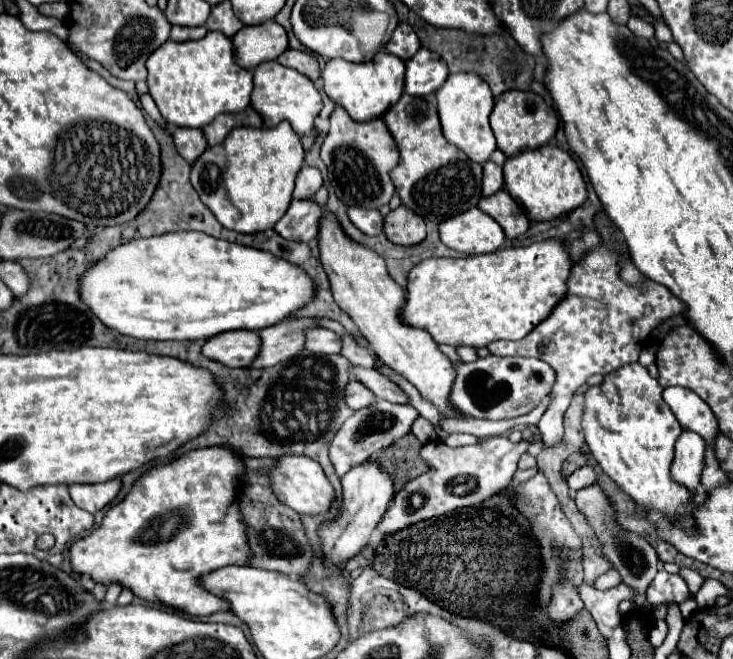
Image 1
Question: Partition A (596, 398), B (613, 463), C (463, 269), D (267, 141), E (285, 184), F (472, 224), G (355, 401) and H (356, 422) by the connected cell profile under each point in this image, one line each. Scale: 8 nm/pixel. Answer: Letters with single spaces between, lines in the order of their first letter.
A B
C
D E
F
G
H

